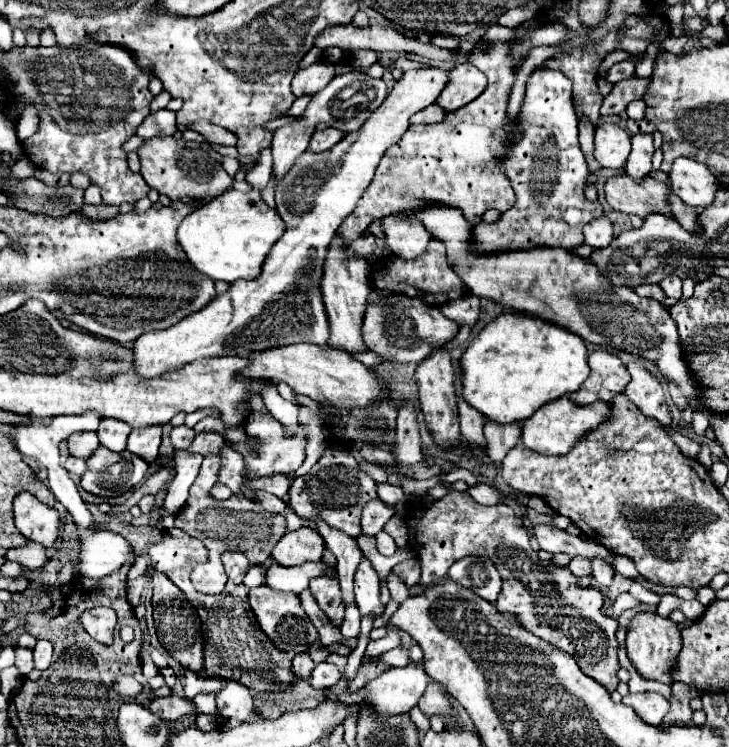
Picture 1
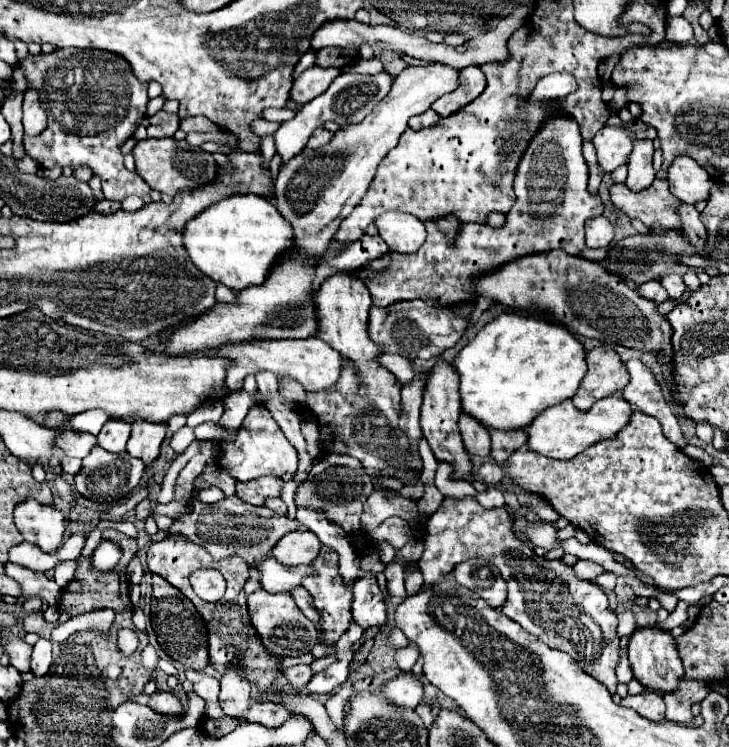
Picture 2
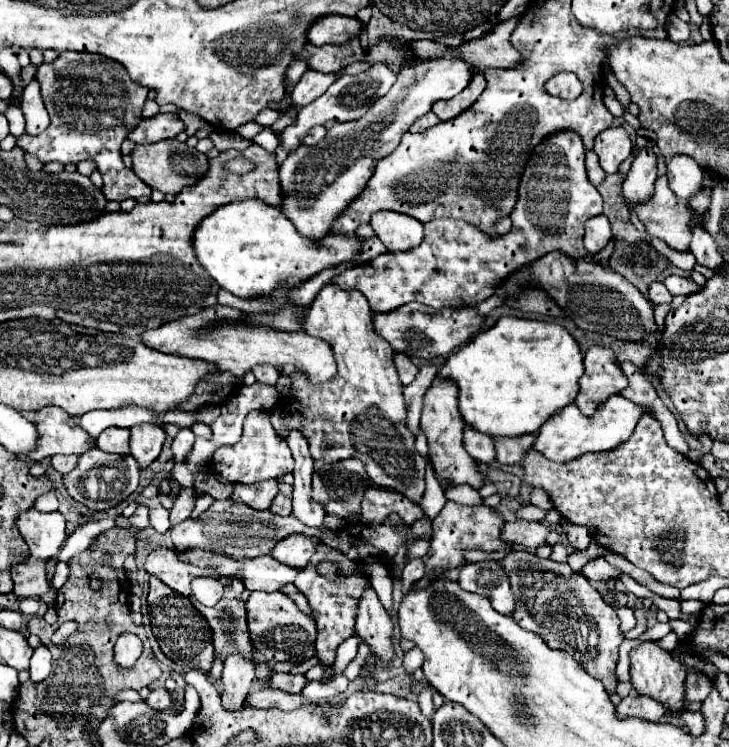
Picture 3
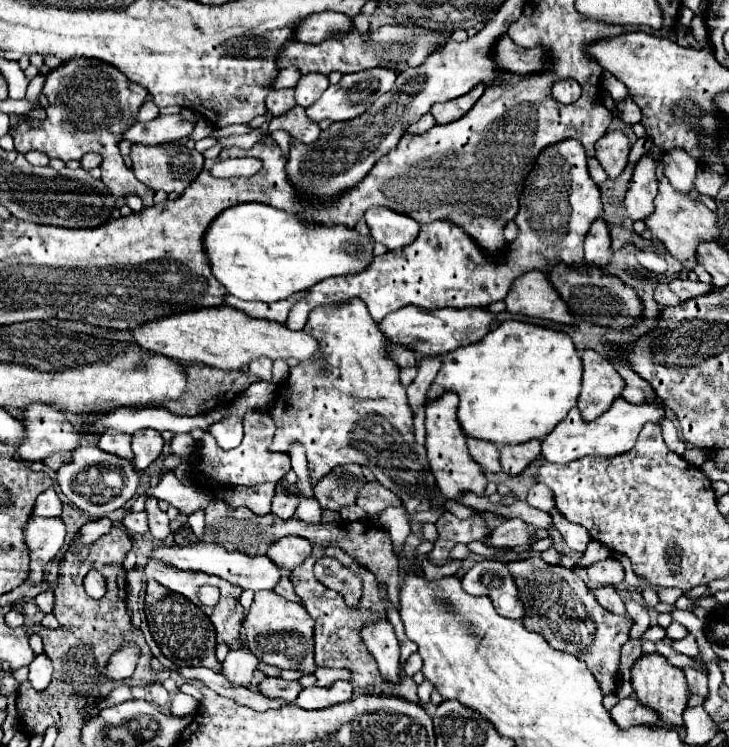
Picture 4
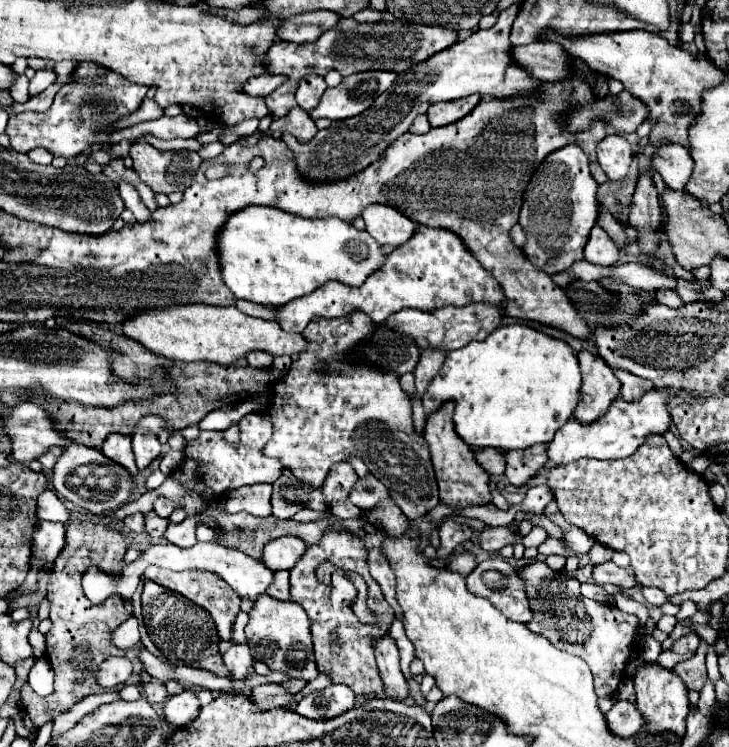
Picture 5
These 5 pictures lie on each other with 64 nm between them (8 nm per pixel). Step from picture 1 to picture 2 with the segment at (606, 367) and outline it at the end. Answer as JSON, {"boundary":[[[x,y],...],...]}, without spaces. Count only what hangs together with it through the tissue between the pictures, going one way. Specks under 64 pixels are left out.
{"boundary":[[[606,346],[592,348],[586,354],[588,372],[580,382],[576,396],[572,398],[578,410],[590,410],[592,404],[604,396],[620,392],[630,382],[630,376],[620,360],[620,356]]]}

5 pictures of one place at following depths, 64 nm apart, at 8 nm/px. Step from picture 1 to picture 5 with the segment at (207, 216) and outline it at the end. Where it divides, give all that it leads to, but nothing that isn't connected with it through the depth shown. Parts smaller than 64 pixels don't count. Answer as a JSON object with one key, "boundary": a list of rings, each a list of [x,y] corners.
{"boundary":[[[248,206],[232,214],[228,218],[228,224],[220,232],[218,256],[224,282],[236,294],[236,298],[244,298],[264,306],[284,306],[286,302],[302,298],[304,294],[310,294],[312,290],[324,286],[324,282],[330,280],[336,280],[346,286],[362,286],[364,278],[380,270],[386,262],[382,246],[366,230],[360,232],[352,224],[336,216],[310,220],[268,206]]]}

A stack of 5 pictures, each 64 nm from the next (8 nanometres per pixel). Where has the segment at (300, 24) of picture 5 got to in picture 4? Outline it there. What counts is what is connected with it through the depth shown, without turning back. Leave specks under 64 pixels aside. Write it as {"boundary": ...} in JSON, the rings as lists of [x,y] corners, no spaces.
{"boundary":[[[324,12],[324,14],[310,14],[300,22],[296,28],[296,40],[308,42],[308,44],[318,44],[320,40],[326,40],[332,34],[346,32],[352,26],[352,20],[344,14],[336,12]]]}

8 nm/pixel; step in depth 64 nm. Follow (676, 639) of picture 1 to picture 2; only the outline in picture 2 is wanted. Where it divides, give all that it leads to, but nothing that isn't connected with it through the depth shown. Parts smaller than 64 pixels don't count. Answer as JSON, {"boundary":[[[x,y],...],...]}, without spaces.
{"boundary":[[[656,626],[652,628],[638,628],[628,644],[628,656],[630,656],[630,664],[632,664],[632,672],[634,678],[650,692],[656,692],[660,696],[668,694],[668,692],[676,692],[678,690],[678,682],[684,676],[684,668],[676,650],[676,642],[670,636],[670,632],[662,632]]]}

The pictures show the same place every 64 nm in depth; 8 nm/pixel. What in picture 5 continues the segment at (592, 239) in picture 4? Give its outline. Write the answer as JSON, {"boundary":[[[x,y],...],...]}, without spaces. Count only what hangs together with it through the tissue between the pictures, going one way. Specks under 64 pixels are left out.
{"boundary":[[[596,224],[592,228],[592,234],[590,234],[590,240],[586,244],[586,250],[584,250],[584,258],[592,264],[598,264],[598,266],[614,266],[620,258],[620,250],[618,246],[608,238],[608,234]]]}

